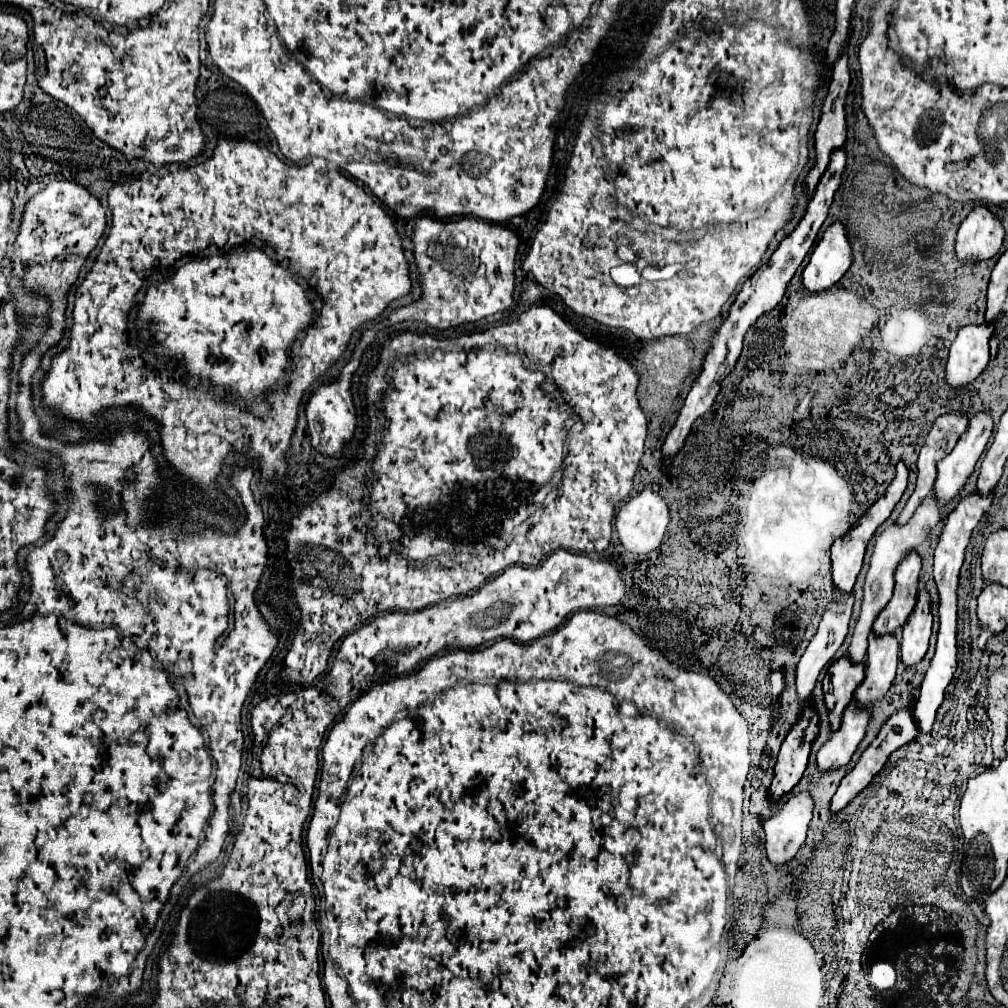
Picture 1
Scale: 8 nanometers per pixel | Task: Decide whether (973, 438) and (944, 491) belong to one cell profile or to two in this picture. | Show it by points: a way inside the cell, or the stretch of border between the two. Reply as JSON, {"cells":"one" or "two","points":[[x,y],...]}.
{"cells":"one","points":[[949,471]]}

